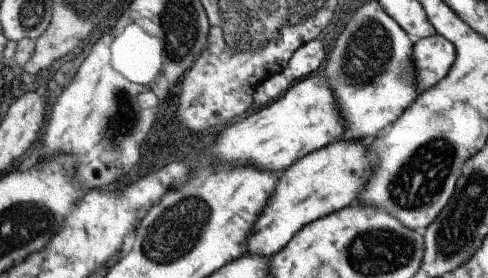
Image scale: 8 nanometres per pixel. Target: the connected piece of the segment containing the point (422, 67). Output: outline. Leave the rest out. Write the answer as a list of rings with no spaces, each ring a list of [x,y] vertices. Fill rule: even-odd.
[[[435,34],[413,42],[411,58],[416,72],[416,87],[418,92],[423,92],[447,74],[455,58],[455,49],[443,35]]]

